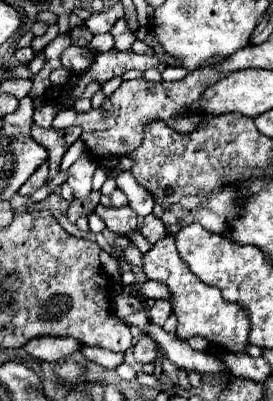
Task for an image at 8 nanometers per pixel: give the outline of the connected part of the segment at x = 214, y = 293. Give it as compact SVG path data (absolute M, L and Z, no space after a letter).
M165 236L153 244L149 252L143 254L143 264L141 270L149 280L157 280L165 284L171 292L171 306L173 314L177 316L177 336L183 340L189 340L191 336L203 336L209 346L219 348L219 350L245 350L249 344L249 312L241 304L229 304L223 300L219 288L211 288L209 284L203 284L189 272L189 266L179 258L177 246L175 246L175 236Z

